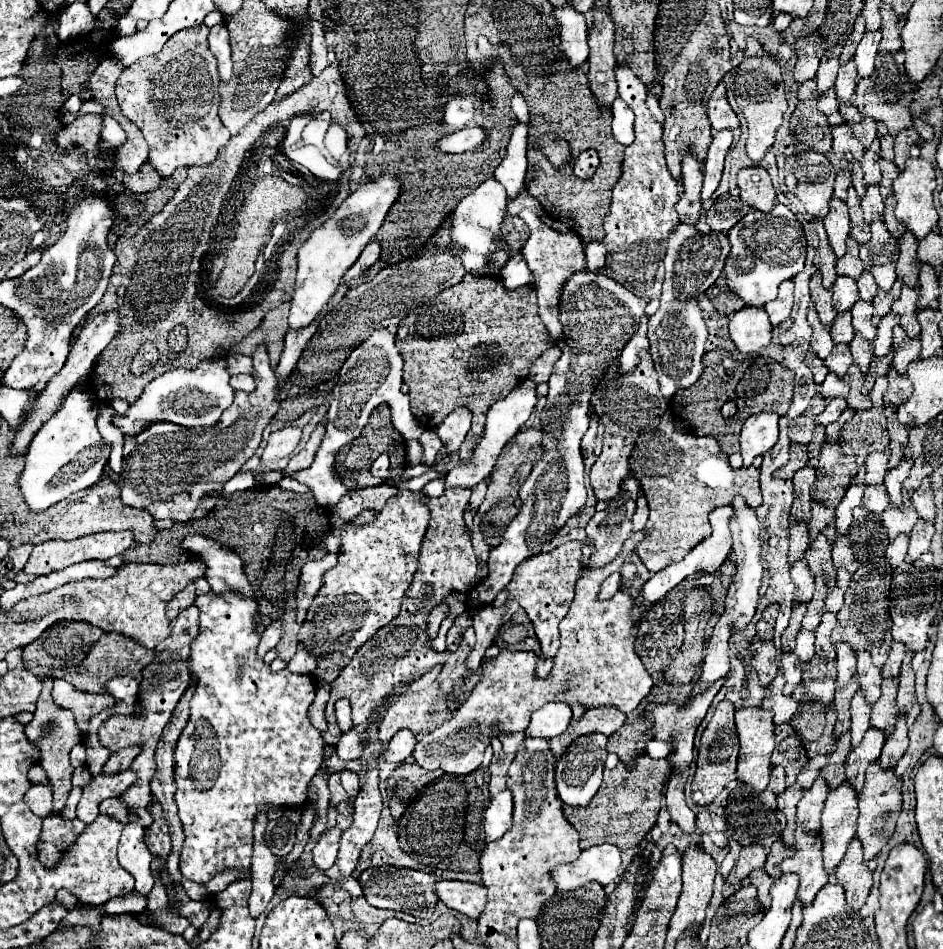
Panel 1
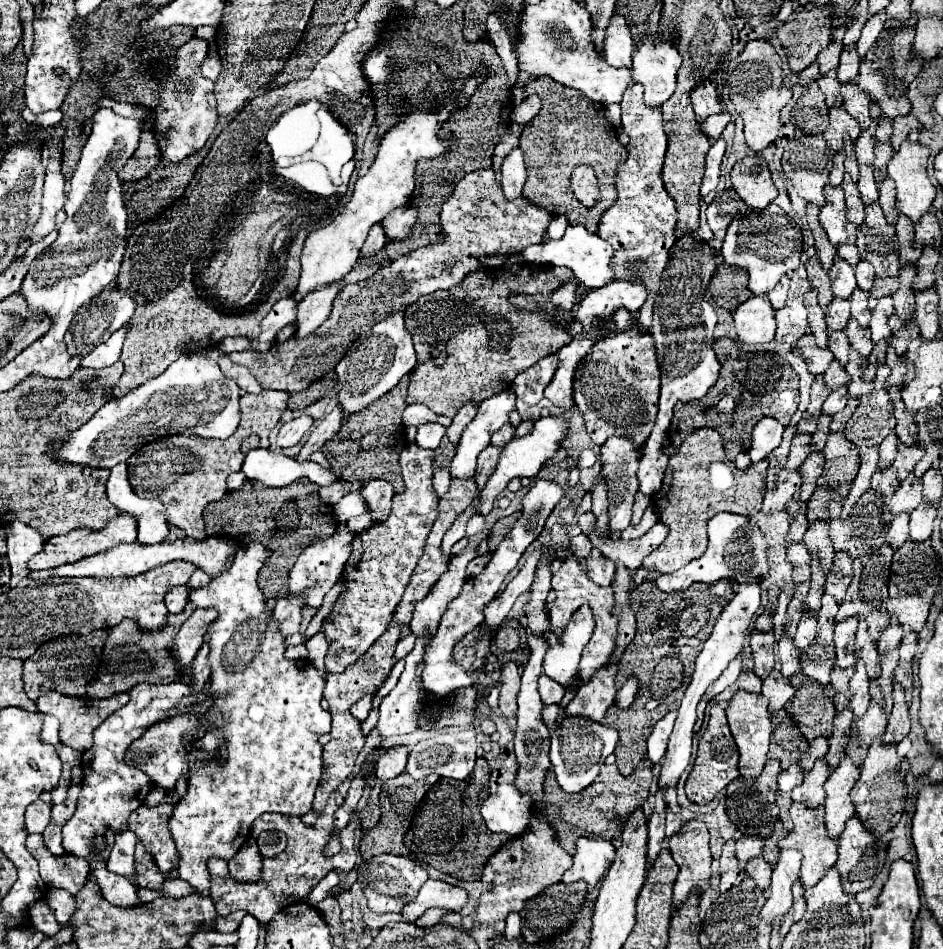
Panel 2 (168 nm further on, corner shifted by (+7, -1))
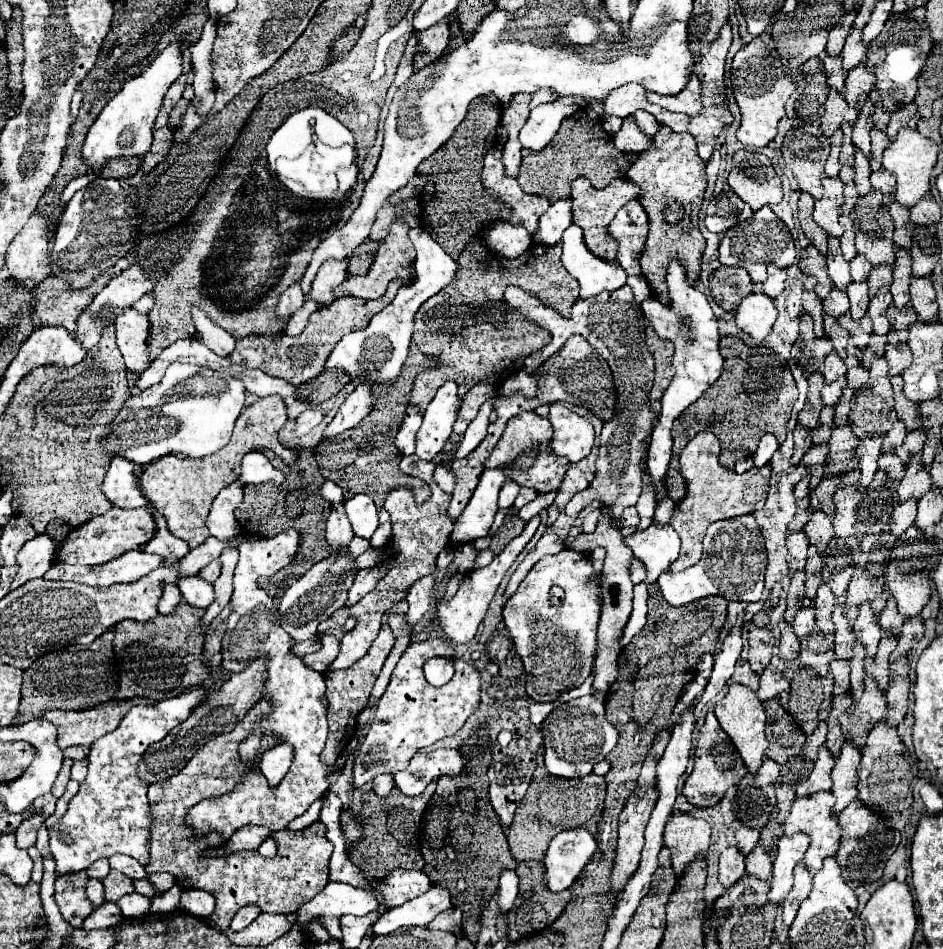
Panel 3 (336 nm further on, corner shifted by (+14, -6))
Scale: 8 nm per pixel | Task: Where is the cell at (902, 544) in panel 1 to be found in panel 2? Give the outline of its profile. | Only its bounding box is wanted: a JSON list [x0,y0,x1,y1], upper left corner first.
[886,513,910,549]

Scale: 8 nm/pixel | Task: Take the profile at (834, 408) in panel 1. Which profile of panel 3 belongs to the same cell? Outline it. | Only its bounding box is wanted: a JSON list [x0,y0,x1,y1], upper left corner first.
[821,376,847,406]

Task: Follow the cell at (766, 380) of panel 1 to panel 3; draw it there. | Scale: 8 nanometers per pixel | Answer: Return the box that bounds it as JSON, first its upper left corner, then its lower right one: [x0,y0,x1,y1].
[667,336,797,498]

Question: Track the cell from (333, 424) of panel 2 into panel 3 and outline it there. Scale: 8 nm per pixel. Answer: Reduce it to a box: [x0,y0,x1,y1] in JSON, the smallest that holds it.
[323,384,373,438]

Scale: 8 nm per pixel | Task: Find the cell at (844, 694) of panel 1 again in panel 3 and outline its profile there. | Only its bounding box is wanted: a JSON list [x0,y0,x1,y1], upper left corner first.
[831,656,850,694]

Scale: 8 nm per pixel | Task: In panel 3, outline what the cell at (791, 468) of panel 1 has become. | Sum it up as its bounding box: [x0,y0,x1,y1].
[791,426,811,464]

